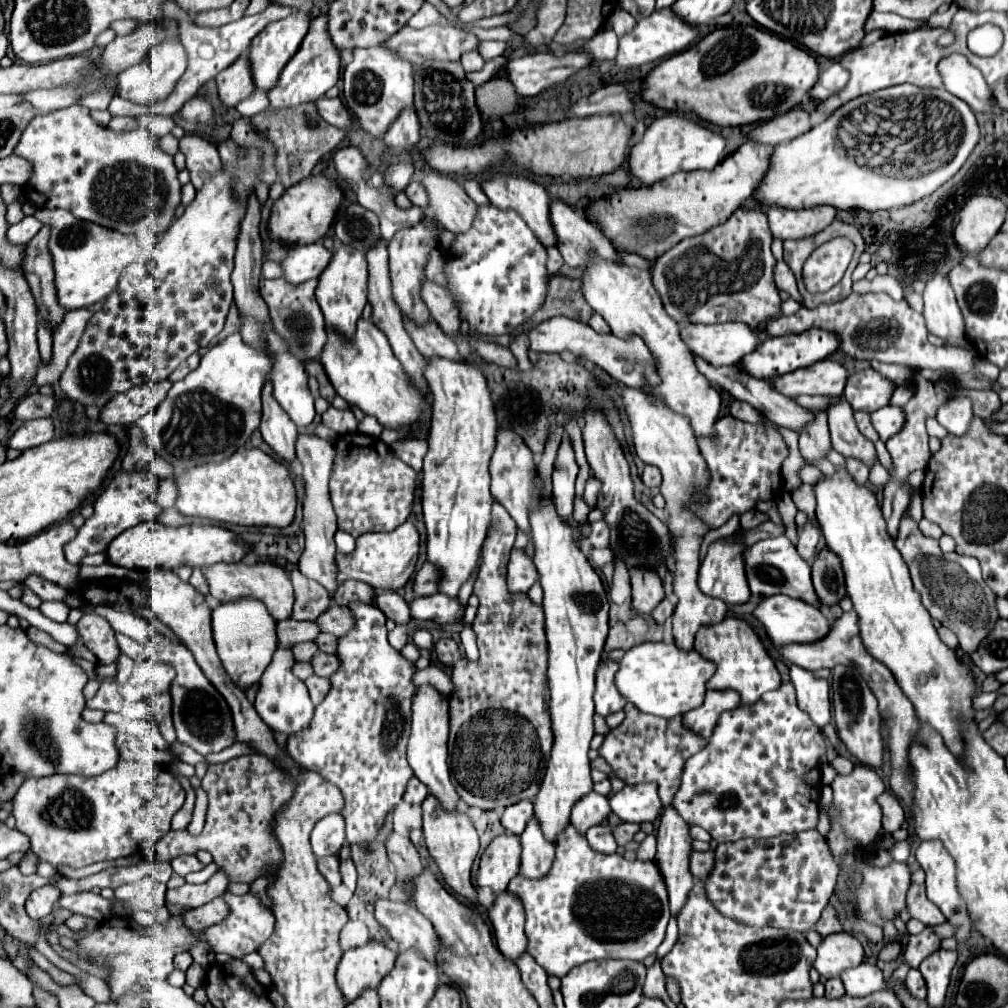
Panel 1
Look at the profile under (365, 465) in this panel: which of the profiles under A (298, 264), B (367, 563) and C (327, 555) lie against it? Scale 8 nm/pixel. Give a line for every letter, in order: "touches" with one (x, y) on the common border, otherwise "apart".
A: apart
B: touches (385, 531)
C: touches (328, 488)

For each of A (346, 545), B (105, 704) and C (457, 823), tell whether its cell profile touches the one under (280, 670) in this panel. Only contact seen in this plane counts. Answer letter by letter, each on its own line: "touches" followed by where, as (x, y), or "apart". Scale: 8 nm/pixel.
A: apart
B: apart
C: apart

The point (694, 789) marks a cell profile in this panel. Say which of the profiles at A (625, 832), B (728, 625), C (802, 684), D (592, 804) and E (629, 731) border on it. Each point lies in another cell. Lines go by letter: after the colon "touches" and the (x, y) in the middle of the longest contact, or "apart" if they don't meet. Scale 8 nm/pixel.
A: apart
B: touches (760, 697)
C: touches (802, 709)
D: apart
E: touches (682, 770)

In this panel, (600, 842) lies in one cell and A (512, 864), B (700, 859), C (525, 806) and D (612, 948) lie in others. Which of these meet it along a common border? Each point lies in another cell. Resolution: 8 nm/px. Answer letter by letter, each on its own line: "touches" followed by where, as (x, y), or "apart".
A: apart
B: apart
C: apart
D: touches (594, 849)

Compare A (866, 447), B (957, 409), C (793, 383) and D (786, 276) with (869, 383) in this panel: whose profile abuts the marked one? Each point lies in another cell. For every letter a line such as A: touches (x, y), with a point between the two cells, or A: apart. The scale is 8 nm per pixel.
A: touches (848, 402)
B: apart
C: touches (846, 382)
D: apart

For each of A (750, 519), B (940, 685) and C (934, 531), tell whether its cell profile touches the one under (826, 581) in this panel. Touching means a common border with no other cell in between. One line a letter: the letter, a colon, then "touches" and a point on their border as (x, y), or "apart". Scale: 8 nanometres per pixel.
A: apart
B: touches (840, 567)
C: apart

